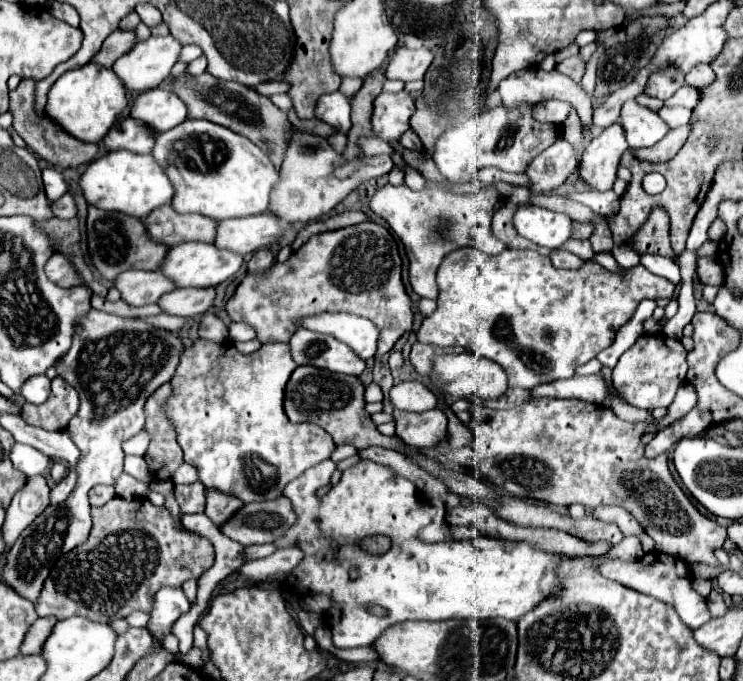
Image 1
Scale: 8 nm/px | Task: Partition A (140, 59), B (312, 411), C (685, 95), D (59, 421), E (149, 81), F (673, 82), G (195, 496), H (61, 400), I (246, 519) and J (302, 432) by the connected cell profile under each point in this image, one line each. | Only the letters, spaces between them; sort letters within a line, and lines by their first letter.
A E
B
C
D H
F
G
I
J

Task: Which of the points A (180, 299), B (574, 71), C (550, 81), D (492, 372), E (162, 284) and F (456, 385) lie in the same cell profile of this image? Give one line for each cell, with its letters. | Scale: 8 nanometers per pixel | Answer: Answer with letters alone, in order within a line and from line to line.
A
B
C
D F
E

